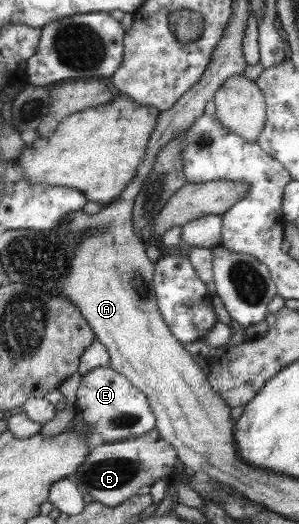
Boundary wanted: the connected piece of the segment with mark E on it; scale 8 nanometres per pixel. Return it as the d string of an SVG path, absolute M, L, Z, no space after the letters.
M109 367L94 368L81 376L76 390L75 408L81 414L89 435L97 433L104 444L129 440L156 428L156 418L146 395L124 375Z

